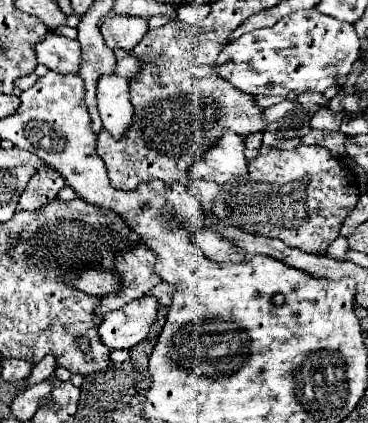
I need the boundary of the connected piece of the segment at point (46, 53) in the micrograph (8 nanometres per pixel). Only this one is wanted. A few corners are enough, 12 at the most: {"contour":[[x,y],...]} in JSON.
{"contour":[[48,33],[36,49],[38,63],[56,73],[78,73],[76,39]]}

